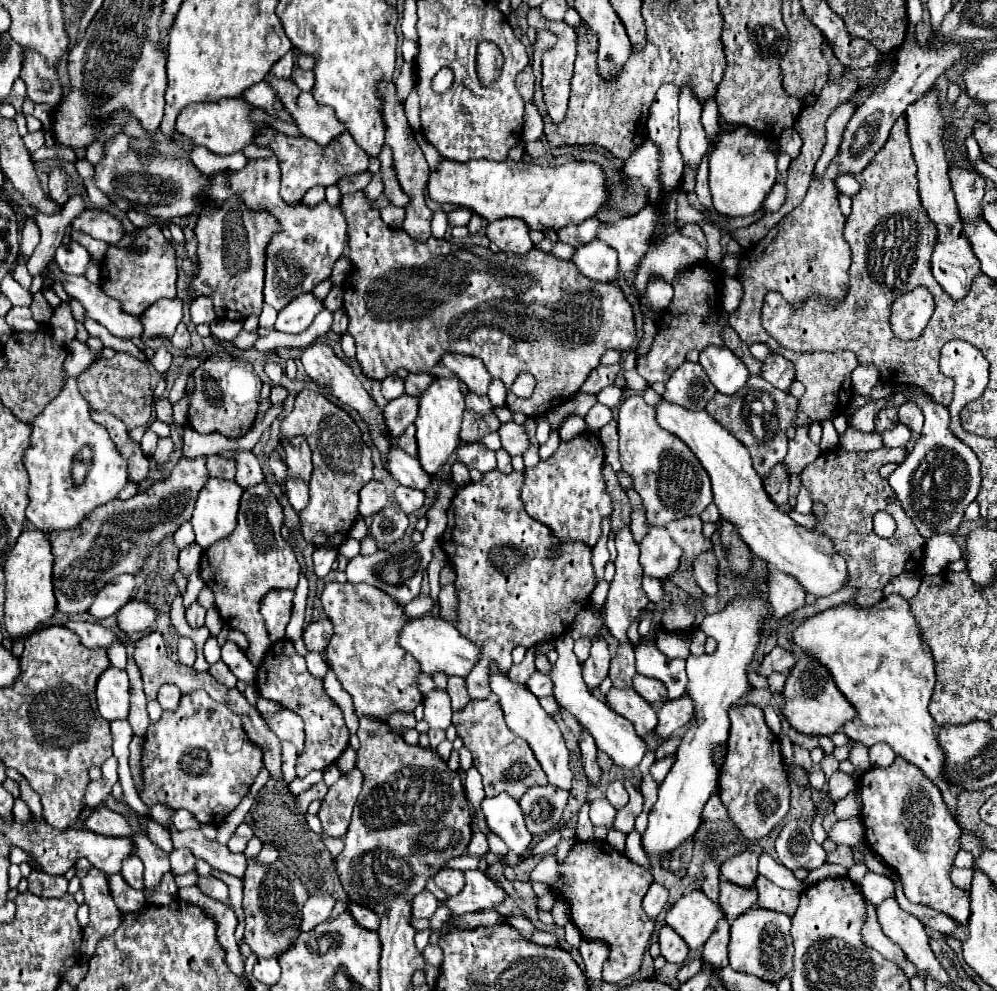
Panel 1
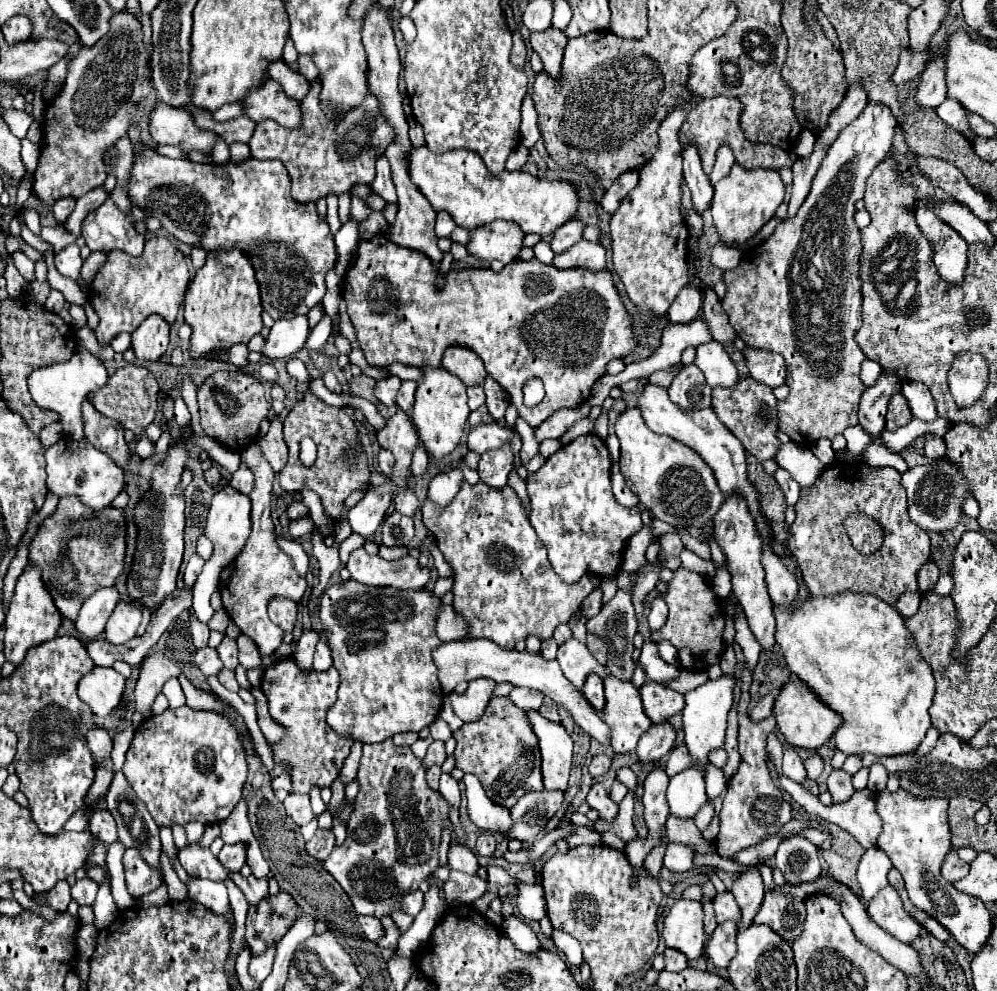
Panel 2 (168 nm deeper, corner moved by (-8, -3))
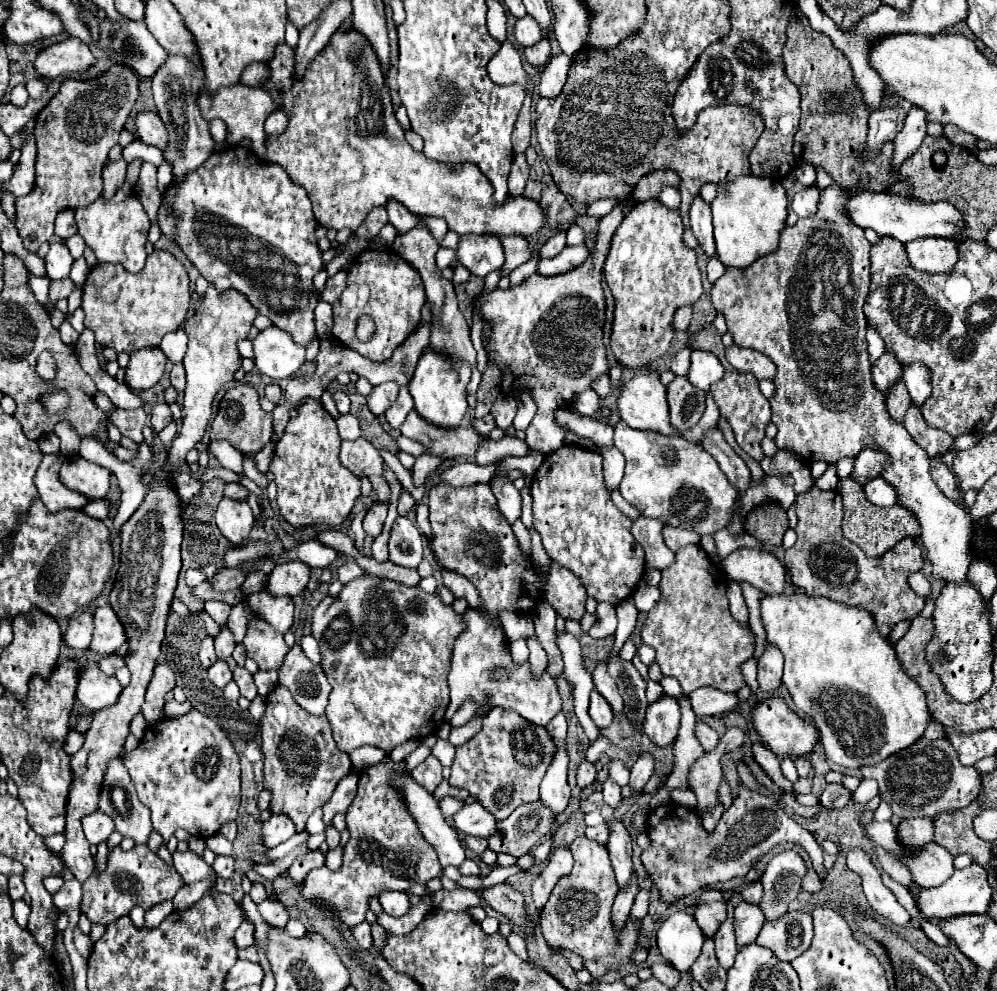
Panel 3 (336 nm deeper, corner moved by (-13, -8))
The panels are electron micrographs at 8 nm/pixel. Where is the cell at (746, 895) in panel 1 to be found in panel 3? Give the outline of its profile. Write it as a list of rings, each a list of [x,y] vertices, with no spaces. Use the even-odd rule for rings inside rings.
[[[704,902],[698,904],[692,912],[696,924],[704,932],[704,936],[714,936],[718,930],[718,924],[726,920],[726,902]]]

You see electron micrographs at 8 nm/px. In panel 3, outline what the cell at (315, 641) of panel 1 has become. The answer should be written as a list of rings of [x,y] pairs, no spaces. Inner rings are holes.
[[[296,644],[284,658],[282,666],[278,668],[278,684],[286,686],[296,704],[306,712],[320,716],[328,704],[330,684],[318,664],[306,660],[304,652]]]

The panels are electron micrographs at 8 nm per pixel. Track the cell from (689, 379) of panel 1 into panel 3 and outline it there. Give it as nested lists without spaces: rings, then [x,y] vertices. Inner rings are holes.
[[[676,376],[668,386],[668,408],[670,408],[670,424],[676,430],[694,428],[704,412],[704,390],[692,388],[686,376]]]

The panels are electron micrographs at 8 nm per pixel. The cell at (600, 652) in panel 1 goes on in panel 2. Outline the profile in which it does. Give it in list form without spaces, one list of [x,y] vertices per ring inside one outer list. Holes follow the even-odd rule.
[[[591,673],[591,675],[585,679],[583,693],[585,693],[585,697],[589,699],[589,703],[591,703],[593,707],[597,707],[597,711],[603,709],[603,705],[605,705],[605,691],[603,691],[603,679],[601,679],[597,673]]]

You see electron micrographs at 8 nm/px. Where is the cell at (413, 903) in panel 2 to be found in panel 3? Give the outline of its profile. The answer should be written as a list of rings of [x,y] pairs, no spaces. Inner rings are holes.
[[[382,892],[378,896],[378,902],[380,902],[382,910],[390,916],[404,916],[410,908],[408,896],[404,892]]]

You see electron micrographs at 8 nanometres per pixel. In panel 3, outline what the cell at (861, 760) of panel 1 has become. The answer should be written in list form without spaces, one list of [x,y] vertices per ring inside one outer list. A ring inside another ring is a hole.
[[[920,738],[916,744],[892,754],[890,758],[862,768],[864,778],[878,782],[878,796],[890,804],[892,812],[900,818],[936,818],[942,812],[964,808],[980,792],[980,772],[964,766],[952,744],[942,740]]]

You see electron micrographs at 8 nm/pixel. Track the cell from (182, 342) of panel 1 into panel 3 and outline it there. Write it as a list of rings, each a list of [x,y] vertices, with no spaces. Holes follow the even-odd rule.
[[[176,364],[176,366],[172,368],[172,372],[170,372],[170,384],[172,384],[178,392],[182,392],[182,390],[186,388],[186,378],[184,378],[184,366],[182,366],[182,364]]]

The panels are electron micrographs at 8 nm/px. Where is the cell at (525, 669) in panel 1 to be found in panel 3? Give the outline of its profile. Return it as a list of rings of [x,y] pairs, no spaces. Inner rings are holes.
[[[474,716],[472,720],[468,720],[464,726],[460,726],[460,728],[452,728],[452,732],[450,732],[450,744],[454,746],[454,748],[458,748],[458,746],[462,746],[464,742],[468,742],[468,738],[472,738],[482,726],[480,726],[480,718],[478,716]]]

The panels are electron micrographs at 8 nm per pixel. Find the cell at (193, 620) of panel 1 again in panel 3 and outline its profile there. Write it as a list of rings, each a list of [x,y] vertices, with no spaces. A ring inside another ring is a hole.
[[[206,636],[204,640],[202,640],[202,646],[200,646],[200,664],[202,664],[202,668],[204,670],[208,670],[218,658],[216,658],[216,654],[214,654],[214,644],[212,644],[212,636]]]

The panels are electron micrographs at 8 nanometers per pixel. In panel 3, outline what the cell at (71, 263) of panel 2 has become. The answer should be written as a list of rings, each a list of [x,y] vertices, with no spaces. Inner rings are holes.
[[[64,242],[50,244],[50,250],[44,256],[44,264],[46,264],[46,270],[48,270],[48,274],[50,274],[52,280],[68,278],[72,262],[74,260],[72,260],[72,256],[70,256],[70,252],[68,252],[68,248],[66,248]]]

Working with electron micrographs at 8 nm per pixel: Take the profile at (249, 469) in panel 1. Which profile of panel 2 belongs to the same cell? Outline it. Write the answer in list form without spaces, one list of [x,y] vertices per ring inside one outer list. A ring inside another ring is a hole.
[[[241,463],[239,465],[239,469],[233,473],[233,477],[231,477],[231,481],[229,481],[229,485],[231,487],[235,487],[237,491],[241,491],[241,493],[251,493],[253,491],[253,485],[255,485],[255,475],[253,475],[253,471],[245,465],[245,463]]]

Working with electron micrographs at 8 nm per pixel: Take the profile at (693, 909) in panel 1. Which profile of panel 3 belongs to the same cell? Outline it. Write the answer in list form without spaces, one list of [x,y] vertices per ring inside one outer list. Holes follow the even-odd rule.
[[[688,910],[668,916],[658,928],[658,952],[666,960],[666,964],[676,968],[678,972],[690,970],[690,966],[700,956],[702,944],[704,934],[700,932],[698,924],[692,920],[692,914]]]

